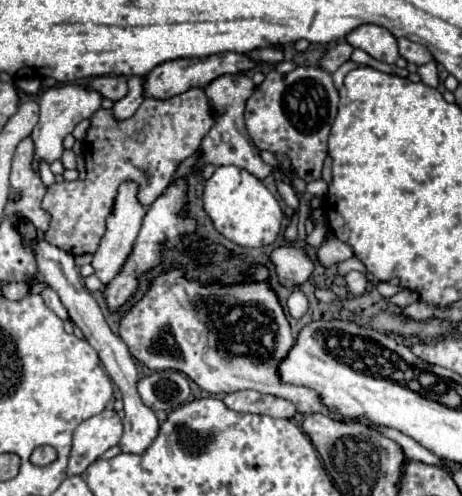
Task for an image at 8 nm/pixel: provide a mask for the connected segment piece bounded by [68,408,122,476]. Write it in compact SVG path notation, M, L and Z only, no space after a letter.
M106 408L100 414L84 420L72 438L72 450L68 458L68 476L82 474L94 460L98 460L108 448L116 446L122 436L122 420Z

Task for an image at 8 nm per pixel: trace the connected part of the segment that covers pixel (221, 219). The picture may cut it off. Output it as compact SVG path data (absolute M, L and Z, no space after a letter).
M220 166L204 186L204 210L208 212L214 228L230 242L244 248L270 246L280 236L282 208L270 190L250 172L236 166Z

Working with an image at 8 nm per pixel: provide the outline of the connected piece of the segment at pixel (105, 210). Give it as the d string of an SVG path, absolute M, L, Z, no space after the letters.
M192 88L164 102L146 98L138 112L124 122L114 120L112 110L100 108L90 118L90 128L82 142L88 170L86 180L52 184L42 198L42 208L52 218L44 240L72 256L94 254L106 232L106 218L114 210L120 184L134 182L138 186L138 202L150 208L172 184L176 168L198 150L212 124L214 116L200 88Z

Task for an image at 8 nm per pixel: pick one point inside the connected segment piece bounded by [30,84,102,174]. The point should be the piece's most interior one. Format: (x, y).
(61, 109)

